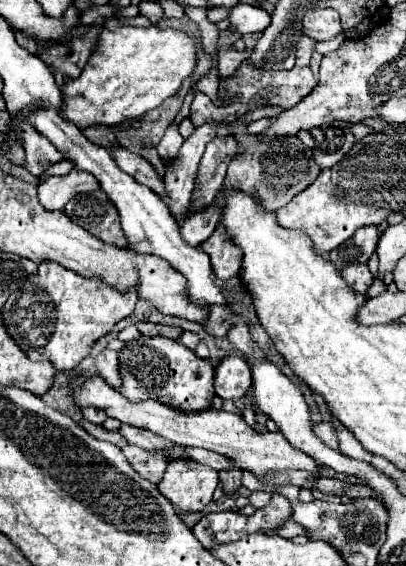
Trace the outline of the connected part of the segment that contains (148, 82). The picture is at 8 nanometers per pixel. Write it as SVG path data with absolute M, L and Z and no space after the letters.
M120 26L100 32L100 50L84 66L74 82L66 82L64 116L78 128L92 124L114 126L124 120L140 118L158 108L166 98L178 94L182 82L196 68L196 38L176 28Z

